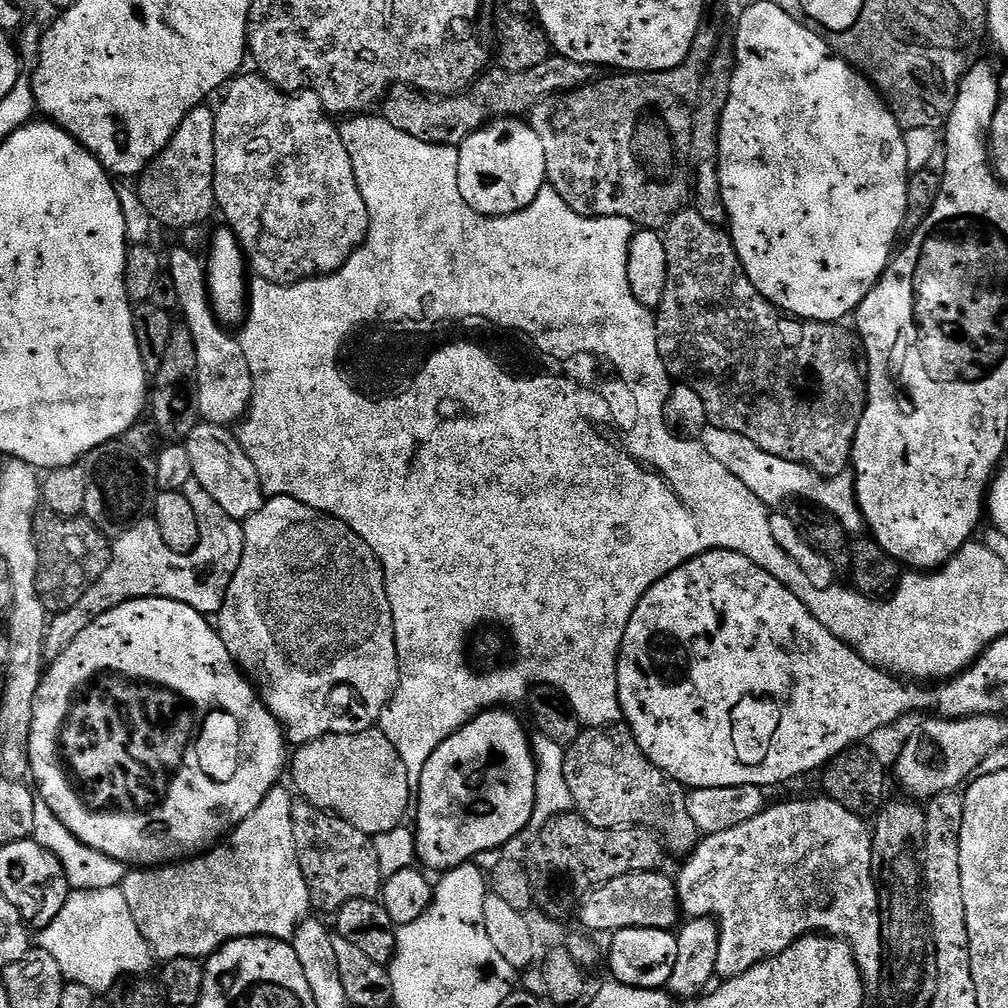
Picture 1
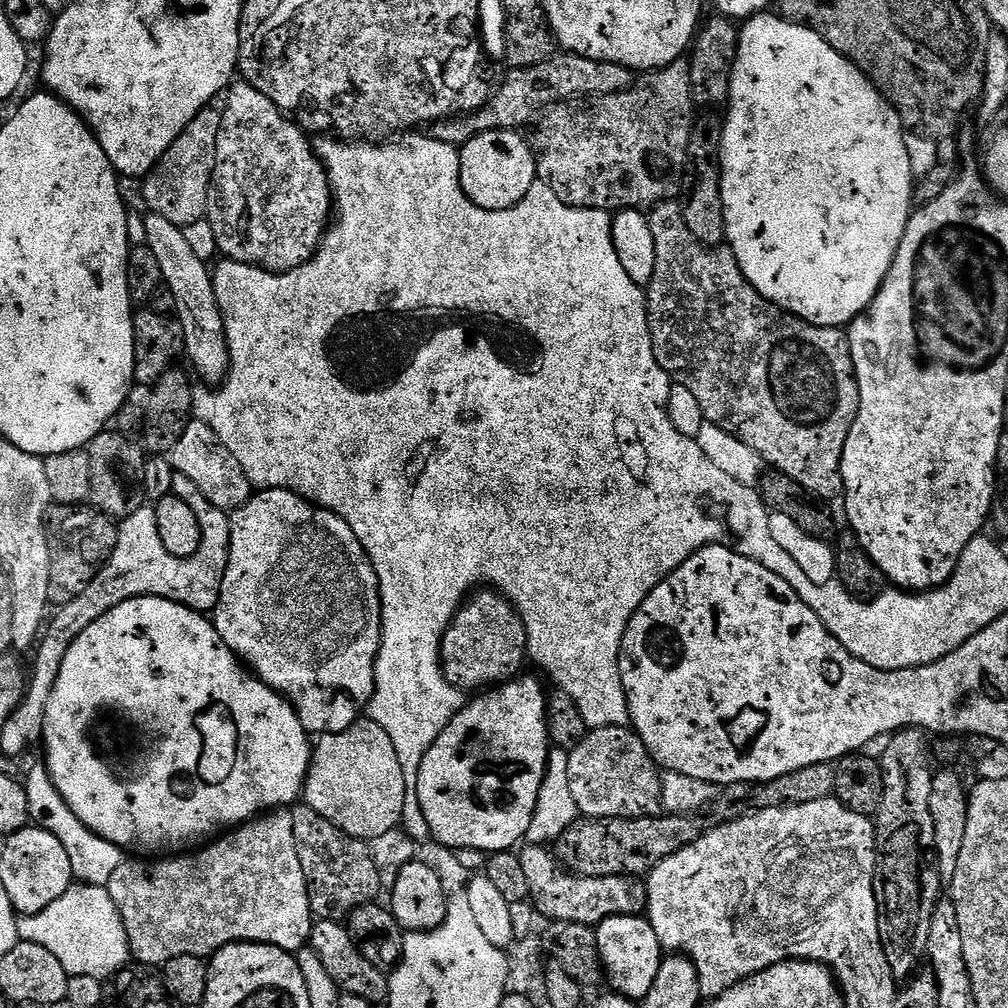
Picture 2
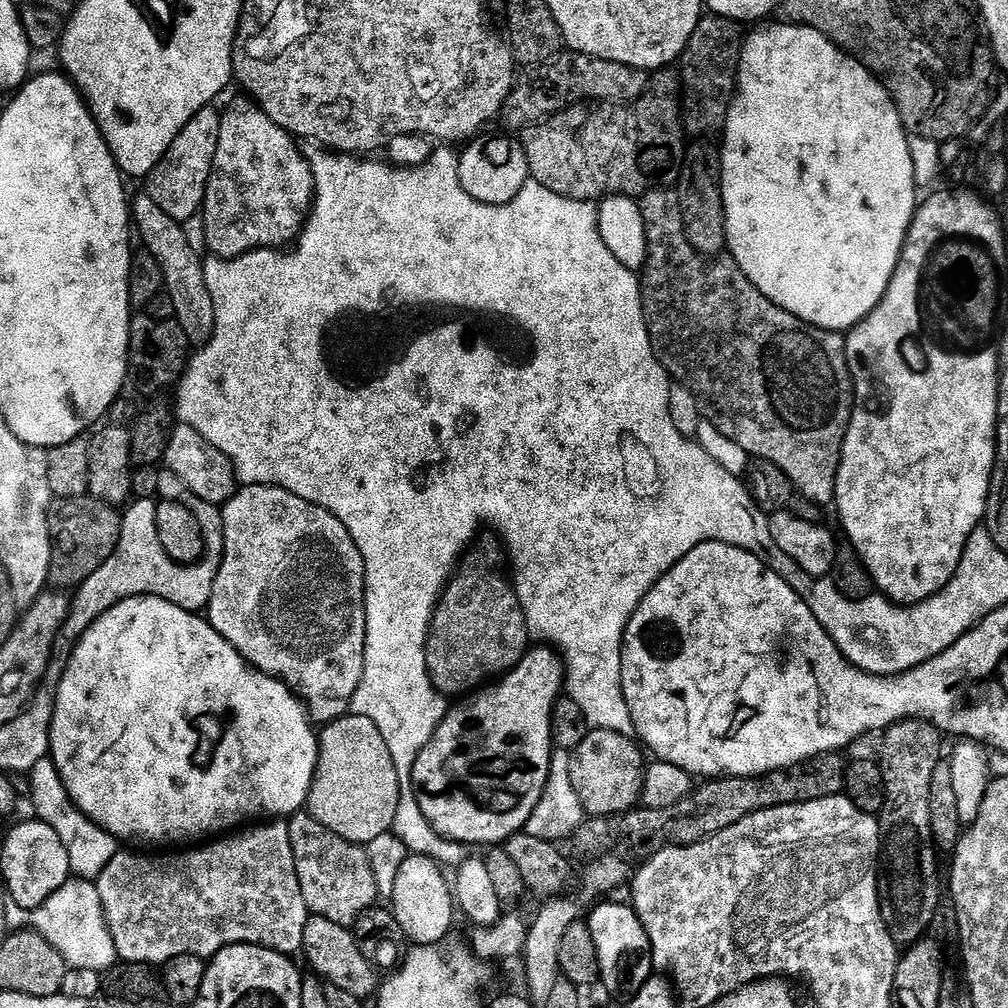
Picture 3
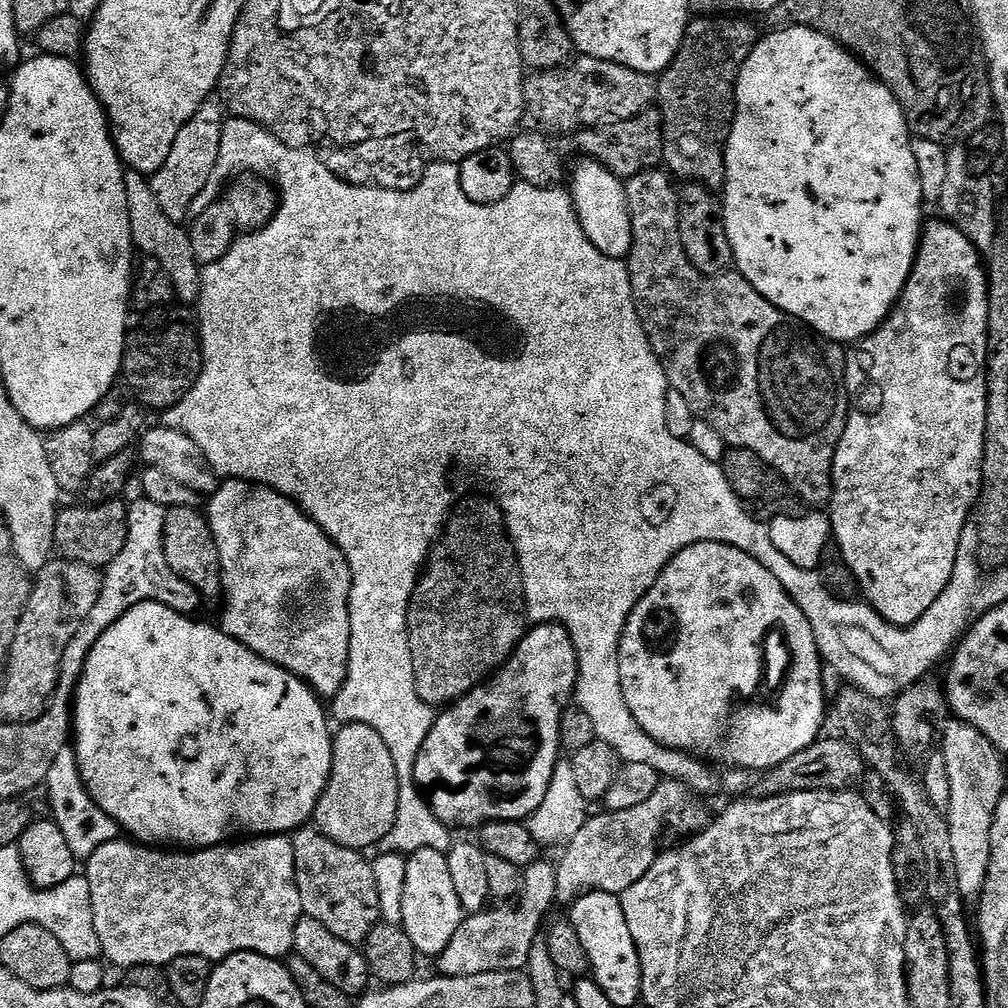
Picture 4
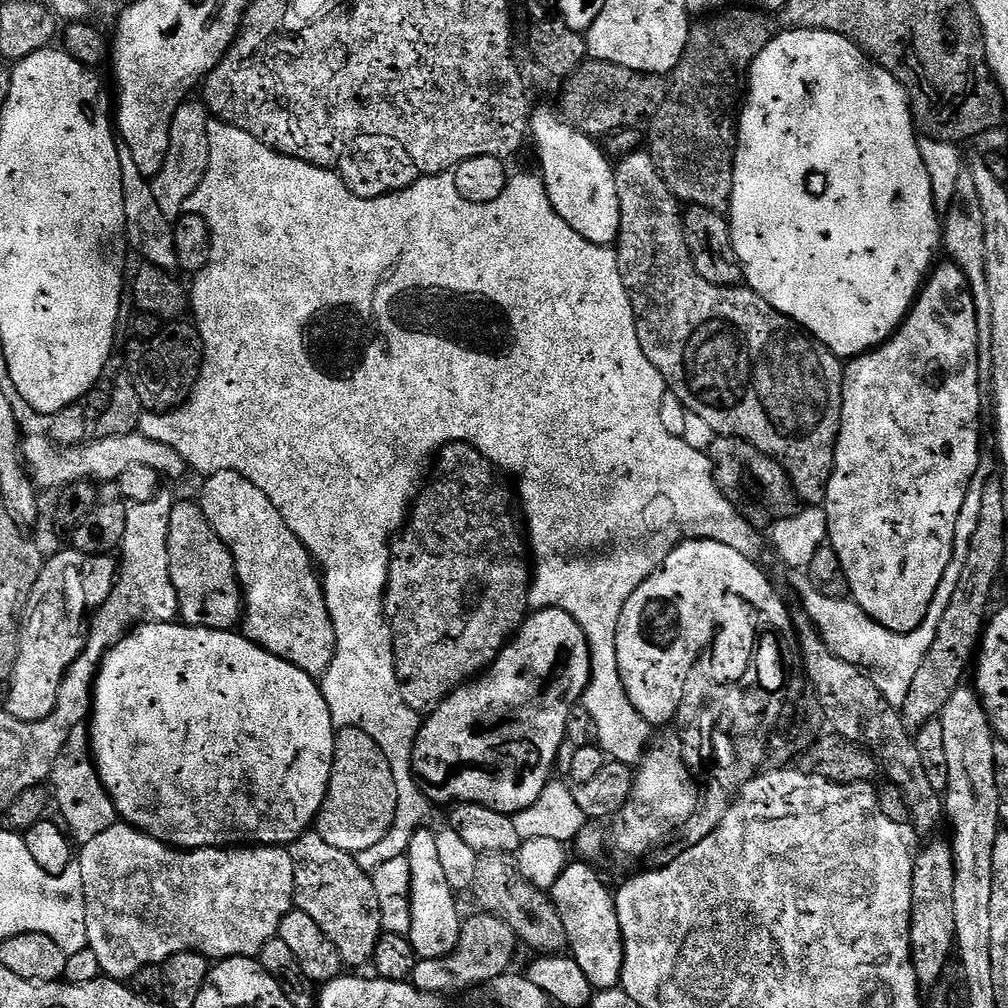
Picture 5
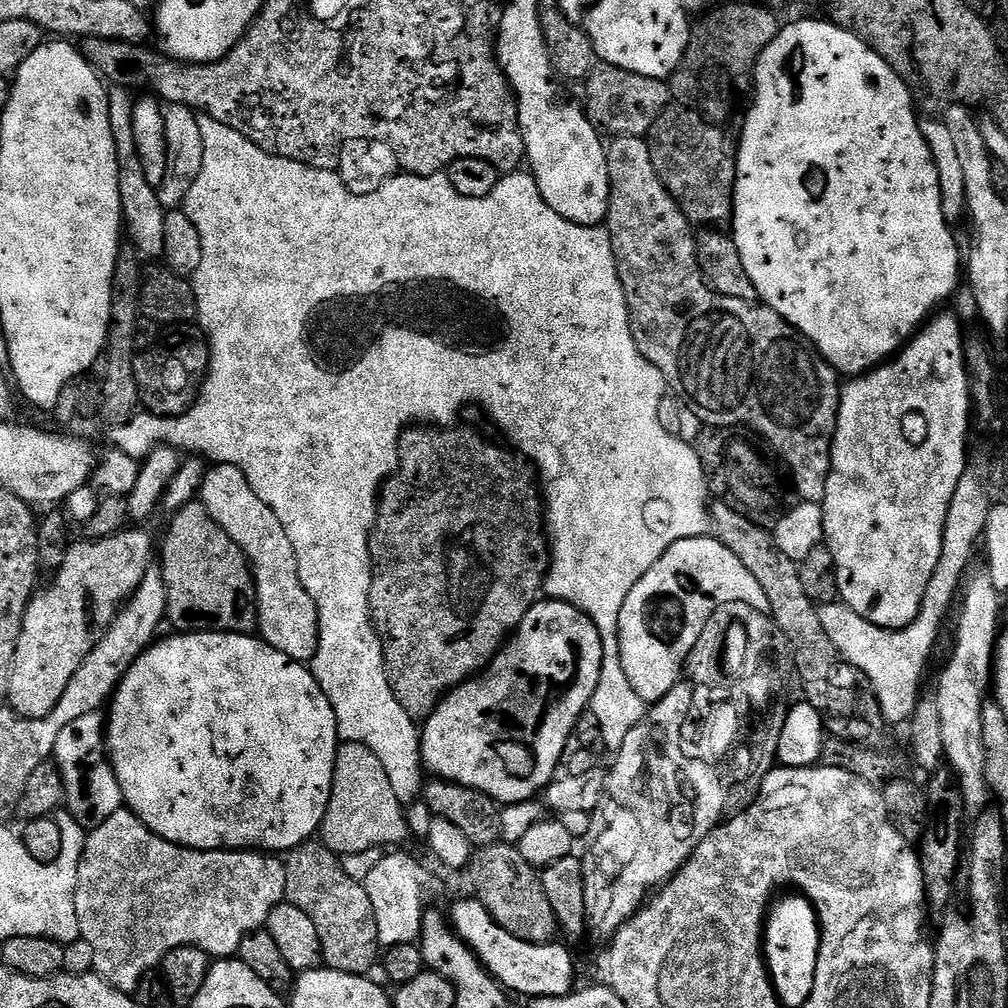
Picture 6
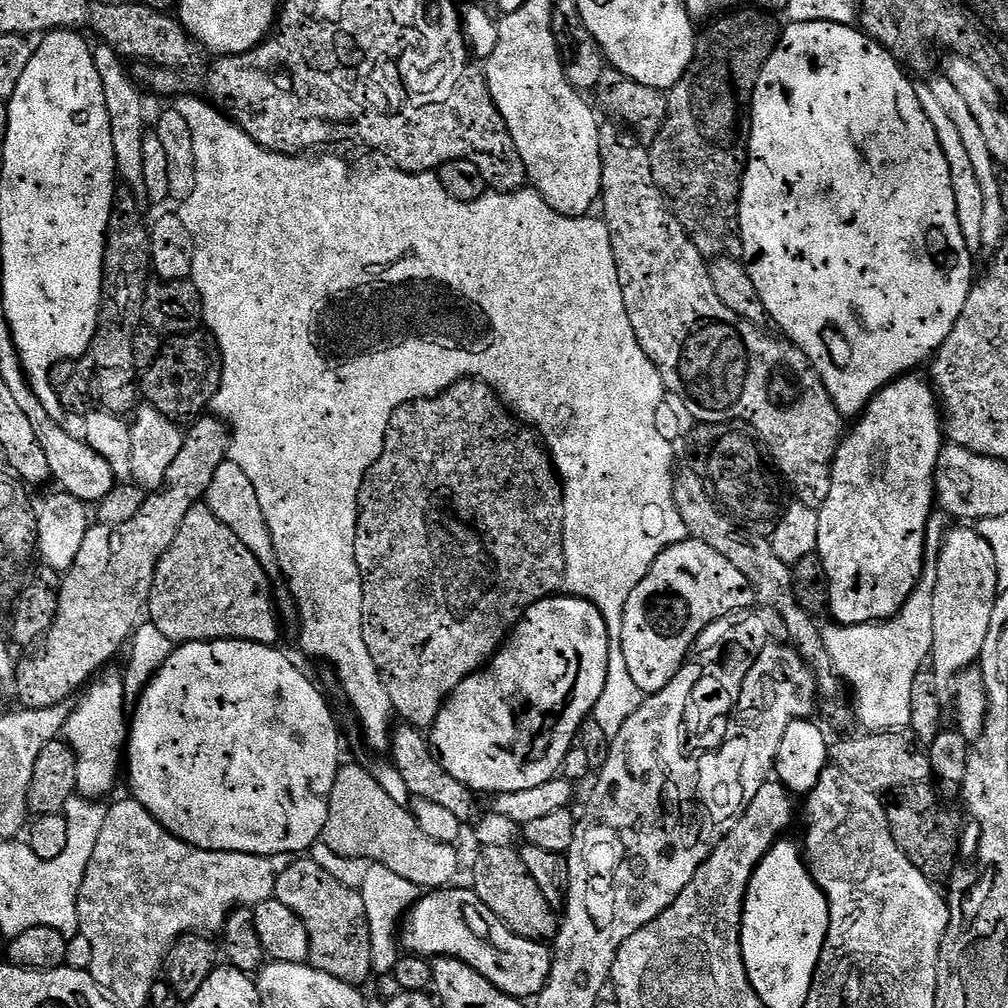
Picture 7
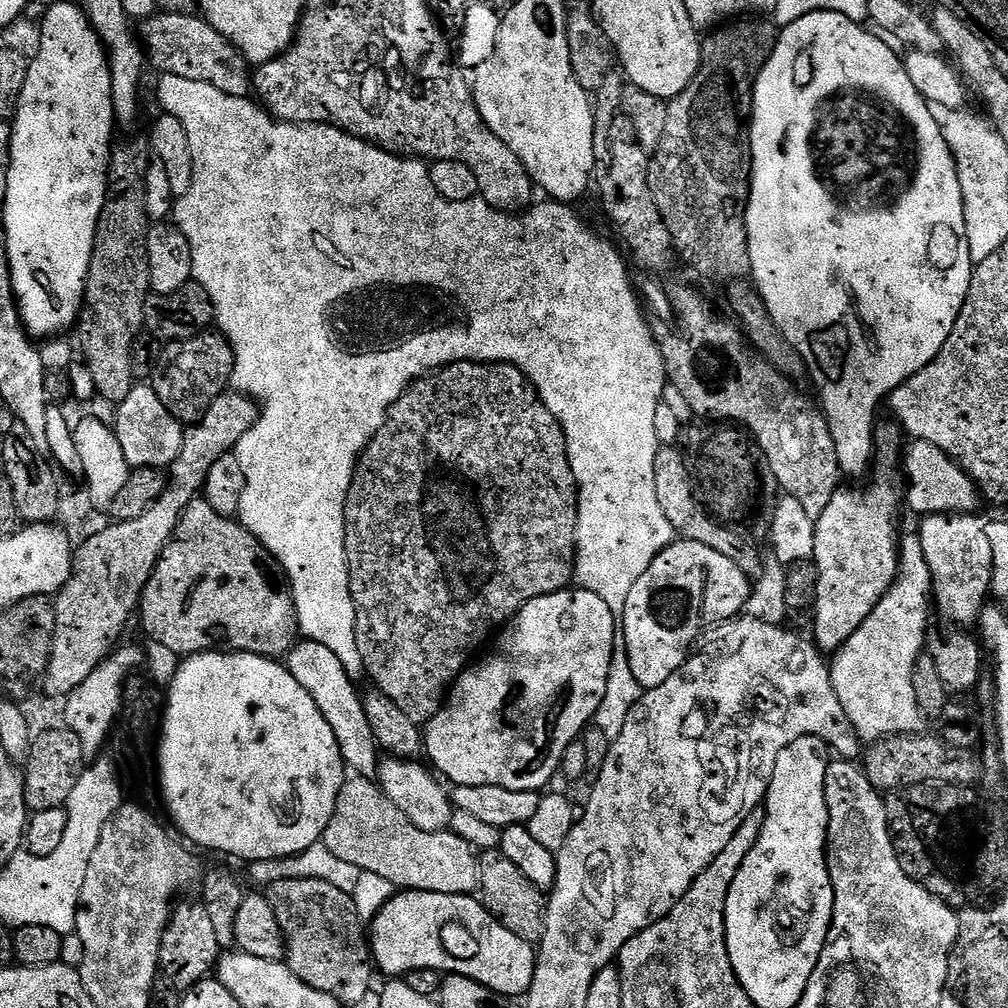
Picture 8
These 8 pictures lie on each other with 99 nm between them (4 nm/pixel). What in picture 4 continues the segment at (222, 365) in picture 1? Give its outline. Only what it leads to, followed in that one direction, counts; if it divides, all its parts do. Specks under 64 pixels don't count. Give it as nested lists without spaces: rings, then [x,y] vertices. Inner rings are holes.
[[[125,171],[124,185],[126,186],[126,206],[130,210],[130,230],[132,242],[137,249],[144,251],[145,257],[162,262],[162,270],[170,274],[172,285],[176,291],[179,303],[195,305],[200,298],[201,265],[197,264],[194,252],[190,246],[187,231],[179,223],[166,214],[162,214],[162,206],[158,206],[158,198],[154,198],[149,177],[141,172]]]

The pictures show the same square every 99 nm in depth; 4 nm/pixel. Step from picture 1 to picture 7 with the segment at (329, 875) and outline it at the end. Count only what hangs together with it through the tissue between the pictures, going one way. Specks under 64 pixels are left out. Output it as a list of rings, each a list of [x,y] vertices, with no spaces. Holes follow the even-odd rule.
[[[296,858],[292,862],[276,877],[275,899],[290,906],[311,934],[308,960],[312,967],[347,984],[363,985],[363,980],[371,977],[373,970],[370,926],[359,891],[330,879],[311,858]]]

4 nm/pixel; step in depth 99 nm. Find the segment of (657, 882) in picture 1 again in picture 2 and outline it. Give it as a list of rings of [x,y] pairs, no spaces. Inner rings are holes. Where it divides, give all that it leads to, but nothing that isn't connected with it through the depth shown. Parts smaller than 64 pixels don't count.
[[[525,843],[523,847],[519,849],[518,855],[520,861],[522,862],[522,874],[526,877],[526,886],[528,887],[528,894],[531,903],[536,903],[536,908],[545,916],[548,920],[561,920],[561,925],[589,925],[595,926],[600,924],[606,918],[611,916],[638,916],[641,915],[648,907],[648,890],[643,879],[634,876],[582,876],[579,877],[568,871],[559,860],[556,859],[555,855],[547,847],[541,846],[539,844]]]

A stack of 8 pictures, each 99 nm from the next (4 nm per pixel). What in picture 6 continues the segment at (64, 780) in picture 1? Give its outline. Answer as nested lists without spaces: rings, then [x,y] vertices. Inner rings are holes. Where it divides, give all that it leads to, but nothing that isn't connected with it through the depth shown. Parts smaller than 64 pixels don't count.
[[[186,632],[172,634],[169,640],[162,640],[145,648],[141,656],[128,667],[128,673],[110,701],[110,755],[116,765],[116,777],[120,780],[127,807],[163,840],[203,852],[259,850],[265,854],[287,854],[293,848],[309,843],[324,824],[324,815],[332,797],[338,751],[336,715],[316,677],[301,661],[290,659],[252,634]]]

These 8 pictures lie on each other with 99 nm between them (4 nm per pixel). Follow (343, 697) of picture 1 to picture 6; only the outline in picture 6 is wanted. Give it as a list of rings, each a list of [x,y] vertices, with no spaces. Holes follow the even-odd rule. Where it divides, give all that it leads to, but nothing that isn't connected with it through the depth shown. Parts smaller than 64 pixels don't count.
[[[216,464],[207,473],[199,499],[205,510],[230,534],[232,541],[248,557],[256,578],[256,601],[262,609],[262,623],[258,632],[264,643],[286,654],[292,660],[311,662],[320,645],[318,610],[306,594],[298,574],[294,546],[274,510],[254,494],[246,474],[233,464]]]

